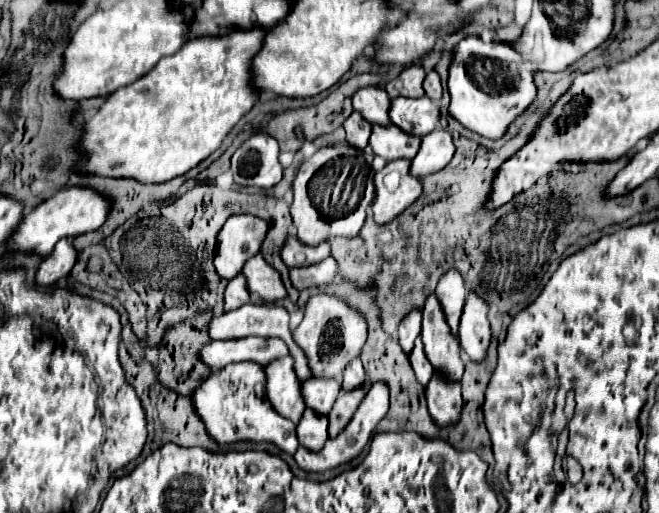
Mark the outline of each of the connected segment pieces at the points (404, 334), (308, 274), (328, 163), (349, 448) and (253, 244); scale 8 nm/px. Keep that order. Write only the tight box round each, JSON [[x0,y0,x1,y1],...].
[[398,311,420,353],[290,257,338,289],[290,145,374,245],[294,383,388,473],[214,215,266,279]]

